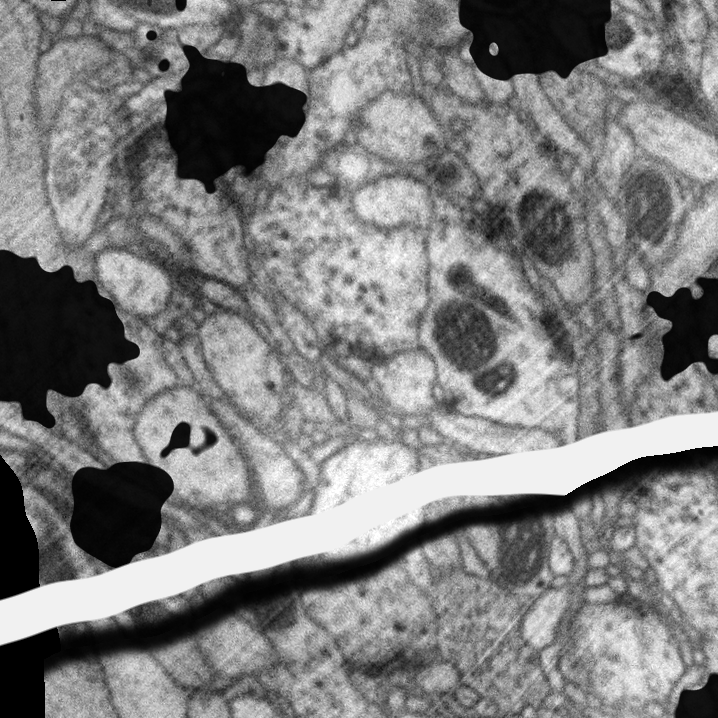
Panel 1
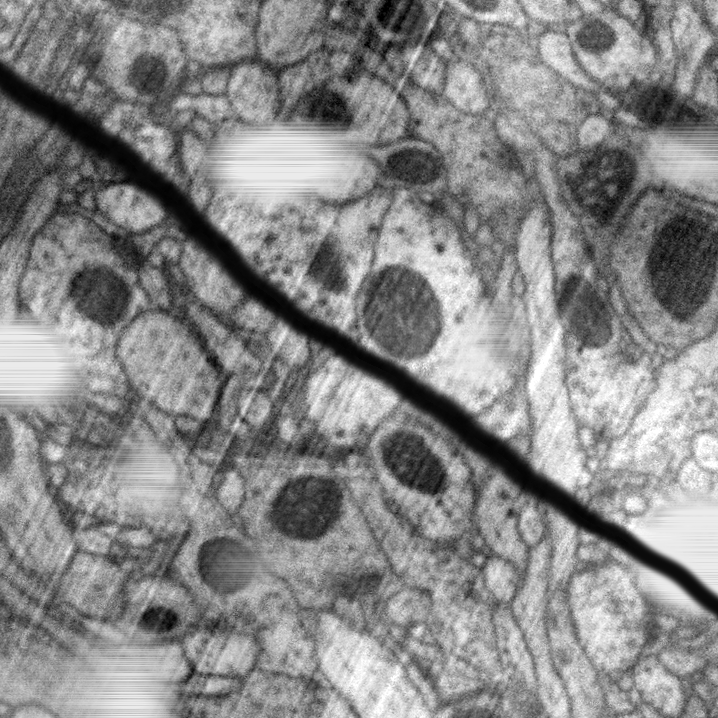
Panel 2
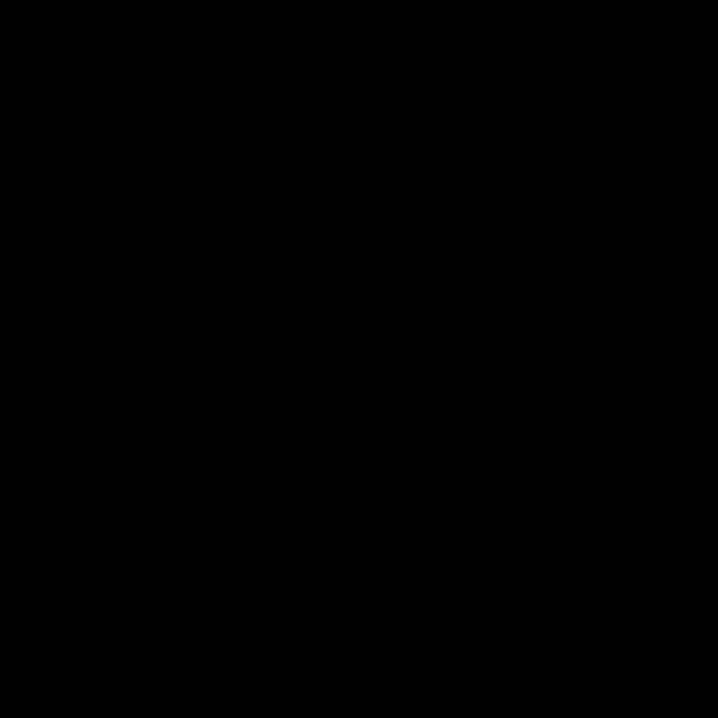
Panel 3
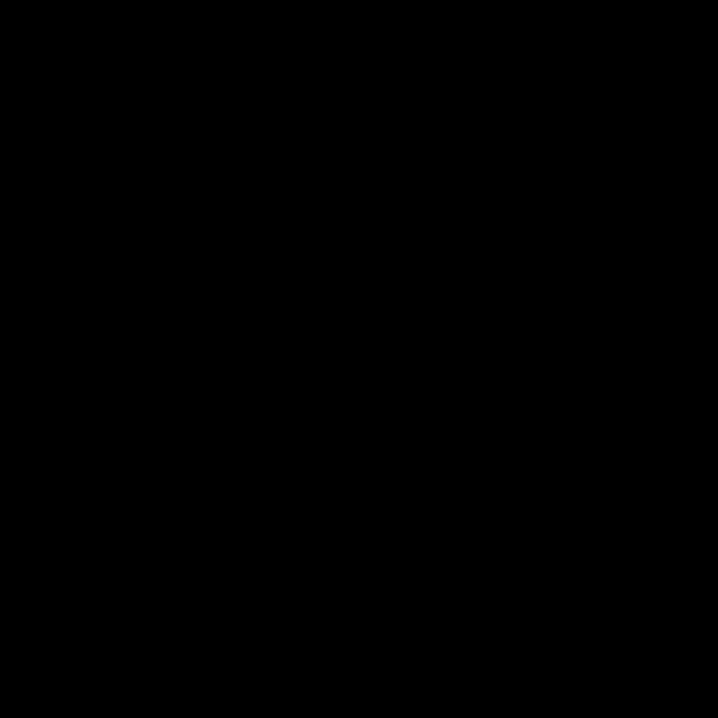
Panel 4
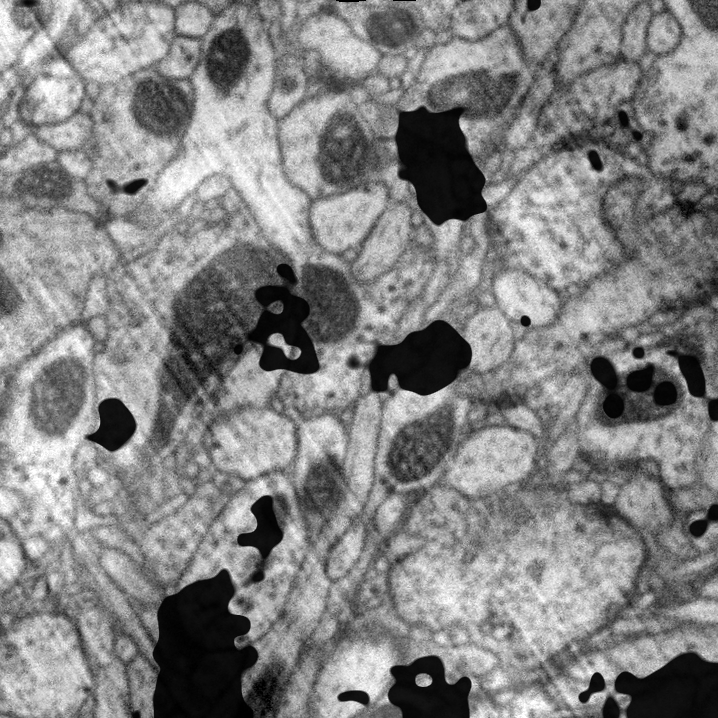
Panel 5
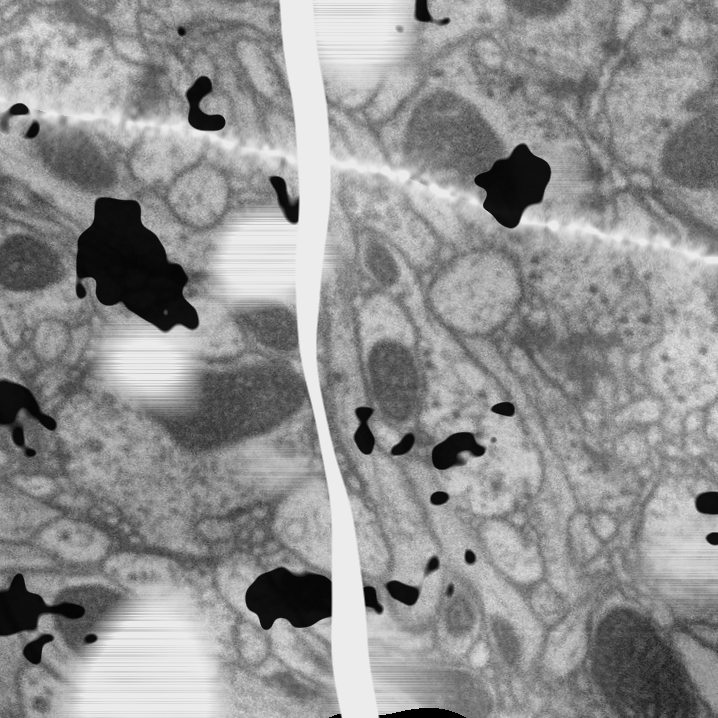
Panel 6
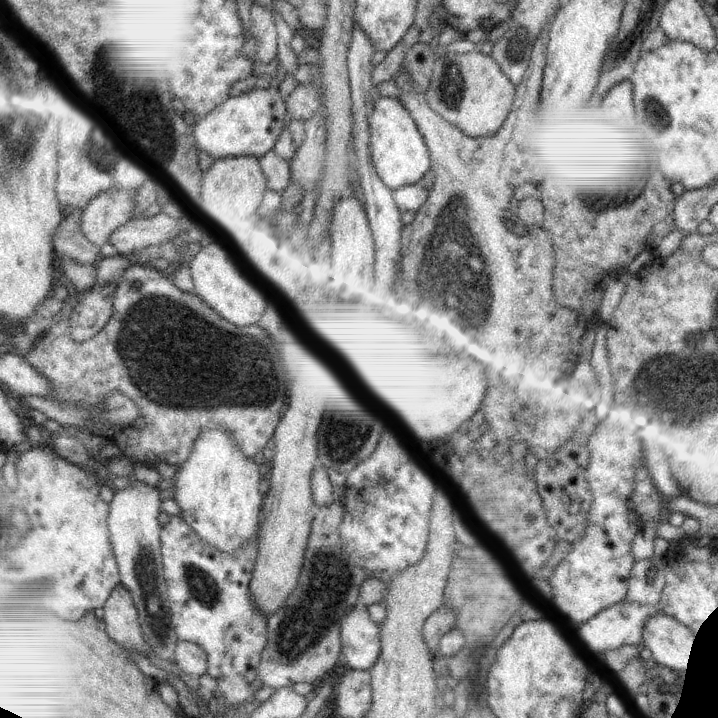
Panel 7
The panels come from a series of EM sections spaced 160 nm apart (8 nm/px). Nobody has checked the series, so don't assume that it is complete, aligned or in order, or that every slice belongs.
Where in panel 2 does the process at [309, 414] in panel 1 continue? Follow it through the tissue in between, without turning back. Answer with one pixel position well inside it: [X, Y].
[258, 316]

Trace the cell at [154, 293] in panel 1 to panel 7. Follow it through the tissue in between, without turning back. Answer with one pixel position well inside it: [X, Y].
[251, 124]

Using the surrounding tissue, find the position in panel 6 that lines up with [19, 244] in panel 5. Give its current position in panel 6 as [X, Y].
[679, 105]

